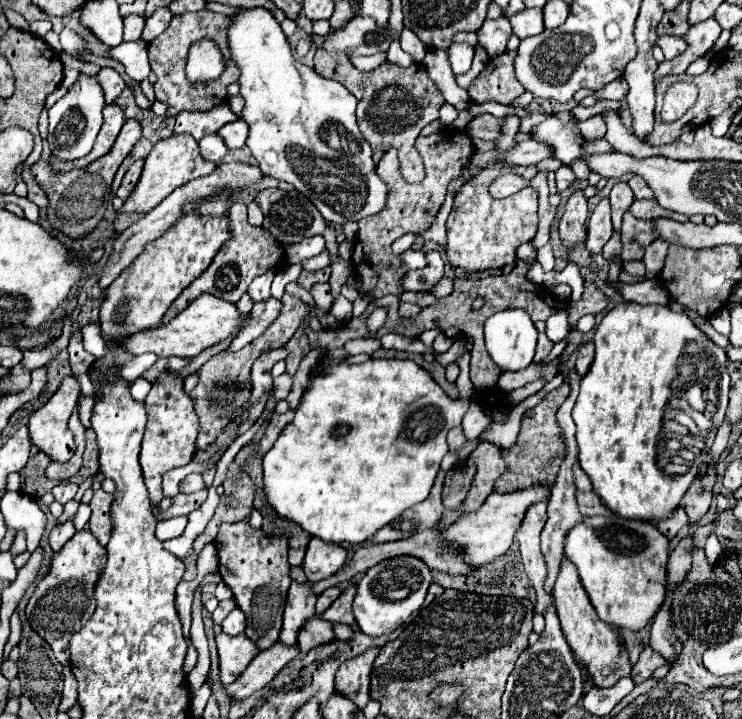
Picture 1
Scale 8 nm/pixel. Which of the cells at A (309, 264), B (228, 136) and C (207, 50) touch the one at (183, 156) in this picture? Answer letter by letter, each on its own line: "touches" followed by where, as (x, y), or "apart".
A: apart
B: apart
C: apart

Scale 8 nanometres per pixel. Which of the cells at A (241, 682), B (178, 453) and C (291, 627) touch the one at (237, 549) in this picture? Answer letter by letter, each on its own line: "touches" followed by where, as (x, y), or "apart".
A: touches (268, 648)
B: apart
C: touches (283, 610)

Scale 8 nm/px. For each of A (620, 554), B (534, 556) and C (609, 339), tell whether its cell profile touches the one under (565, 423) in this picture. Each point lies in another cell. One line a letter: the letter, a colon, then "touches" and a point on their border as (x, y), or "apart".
A: touches (565, 537)
B: touches (543, 554)
C: touches (574, 421)

